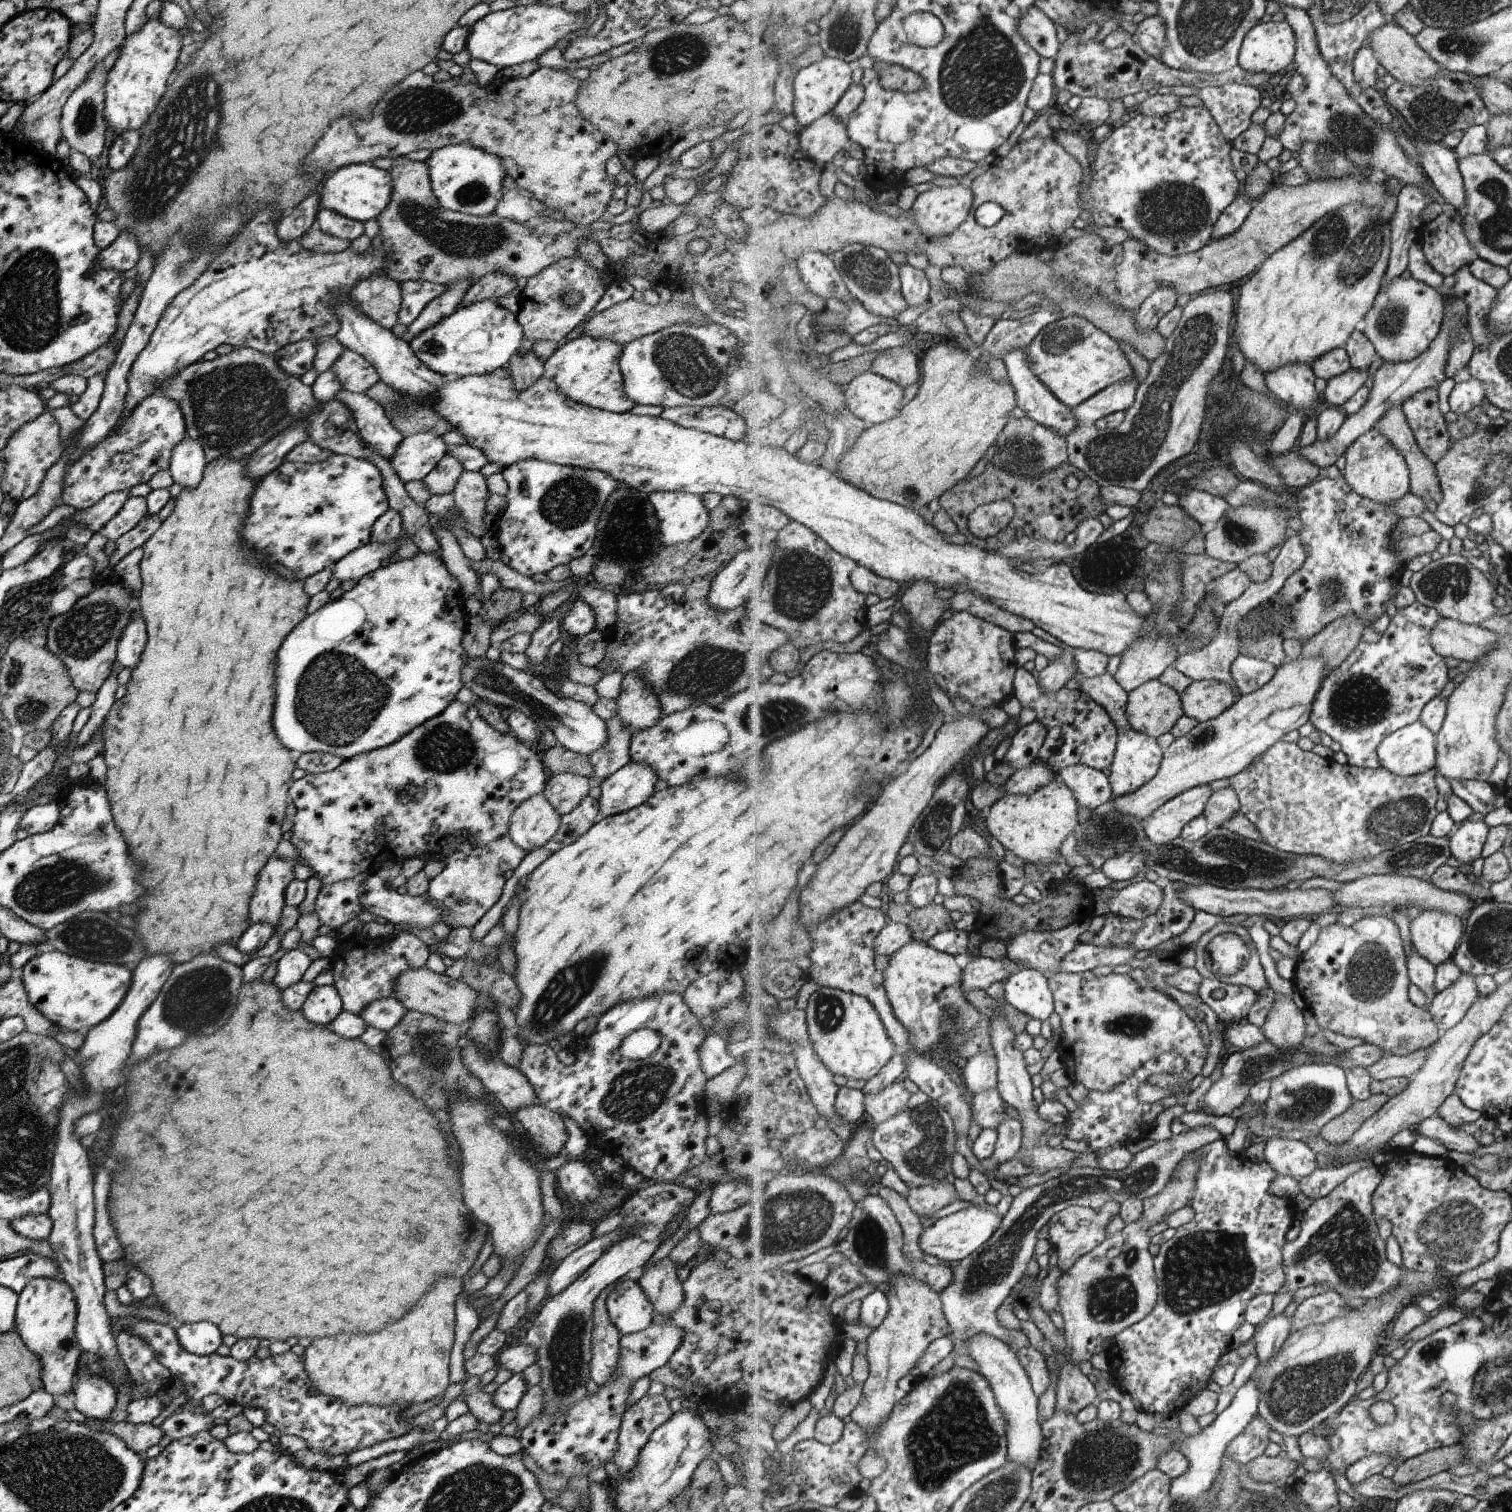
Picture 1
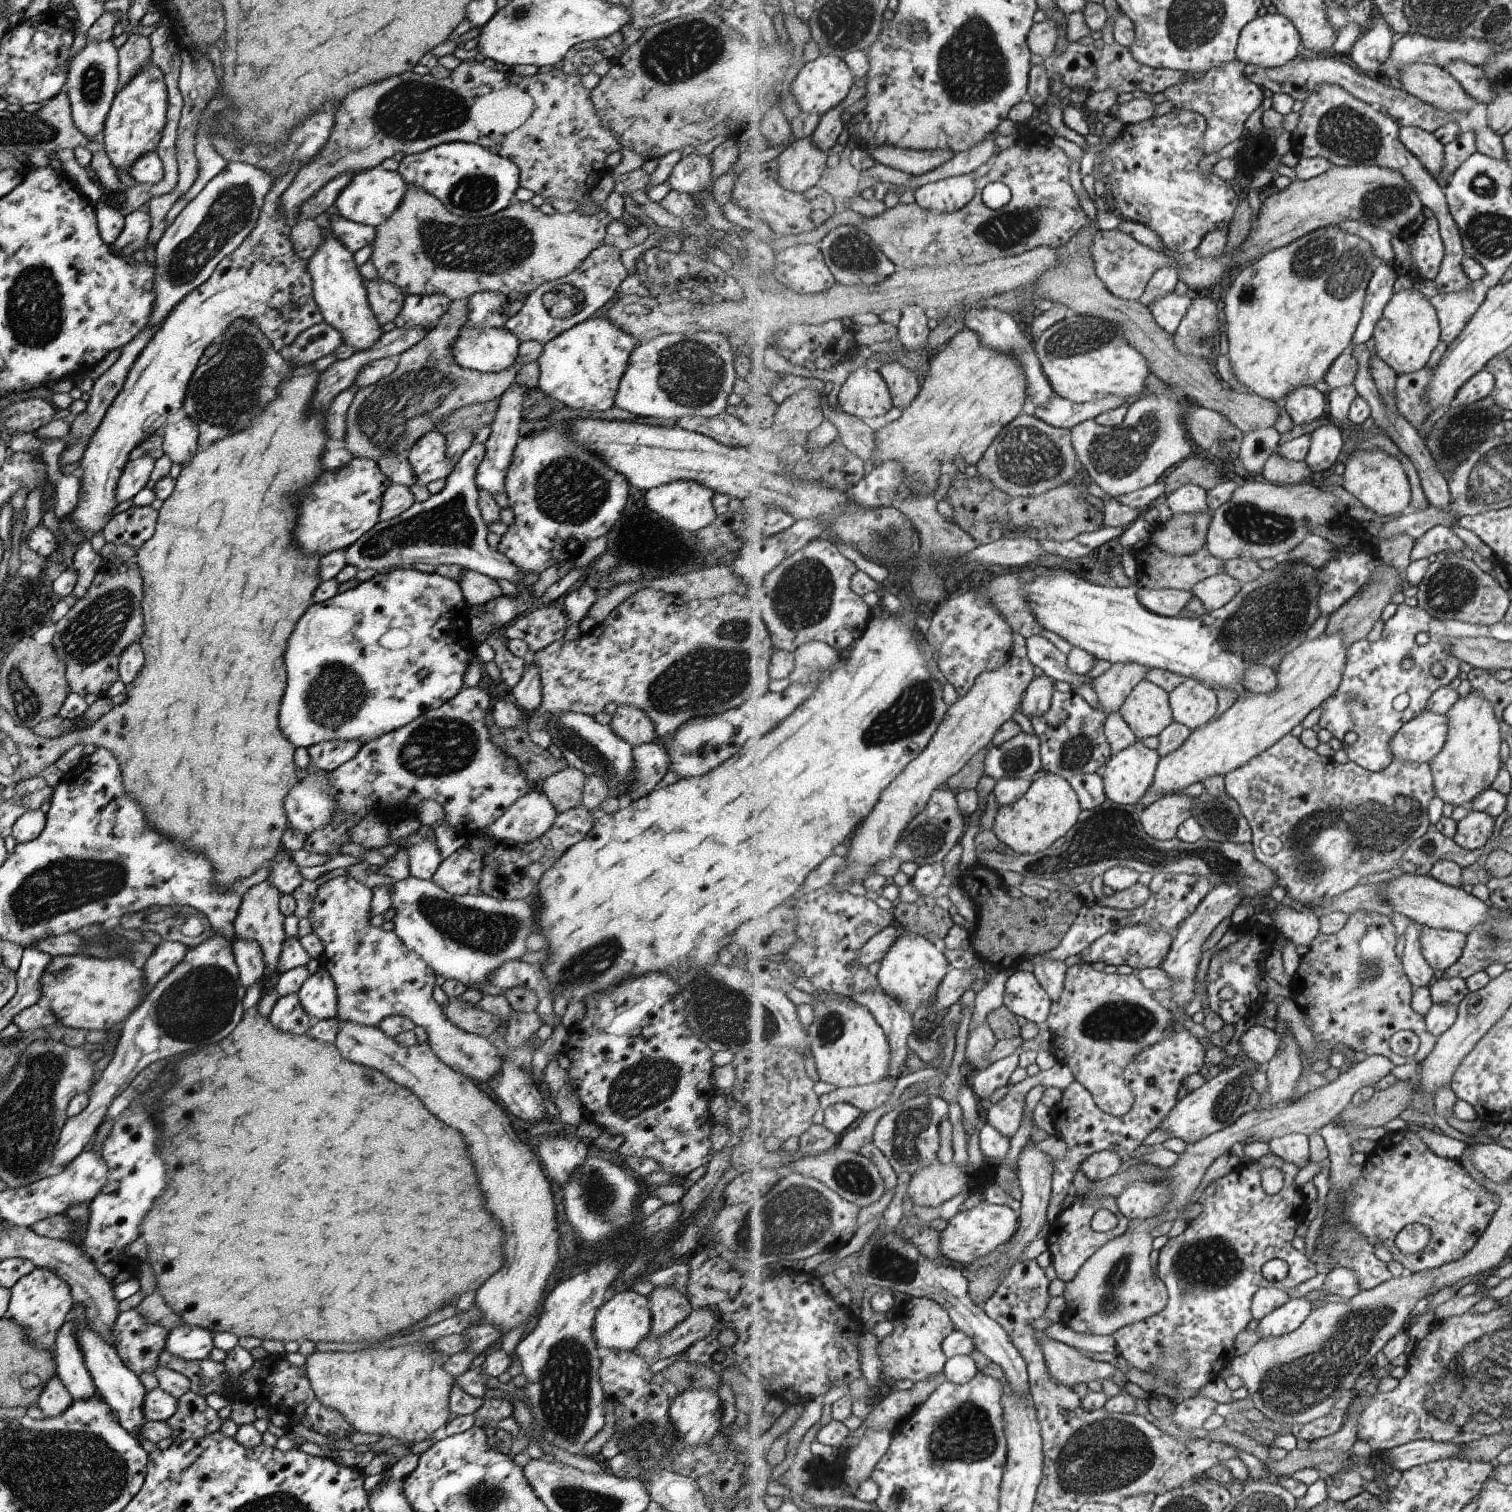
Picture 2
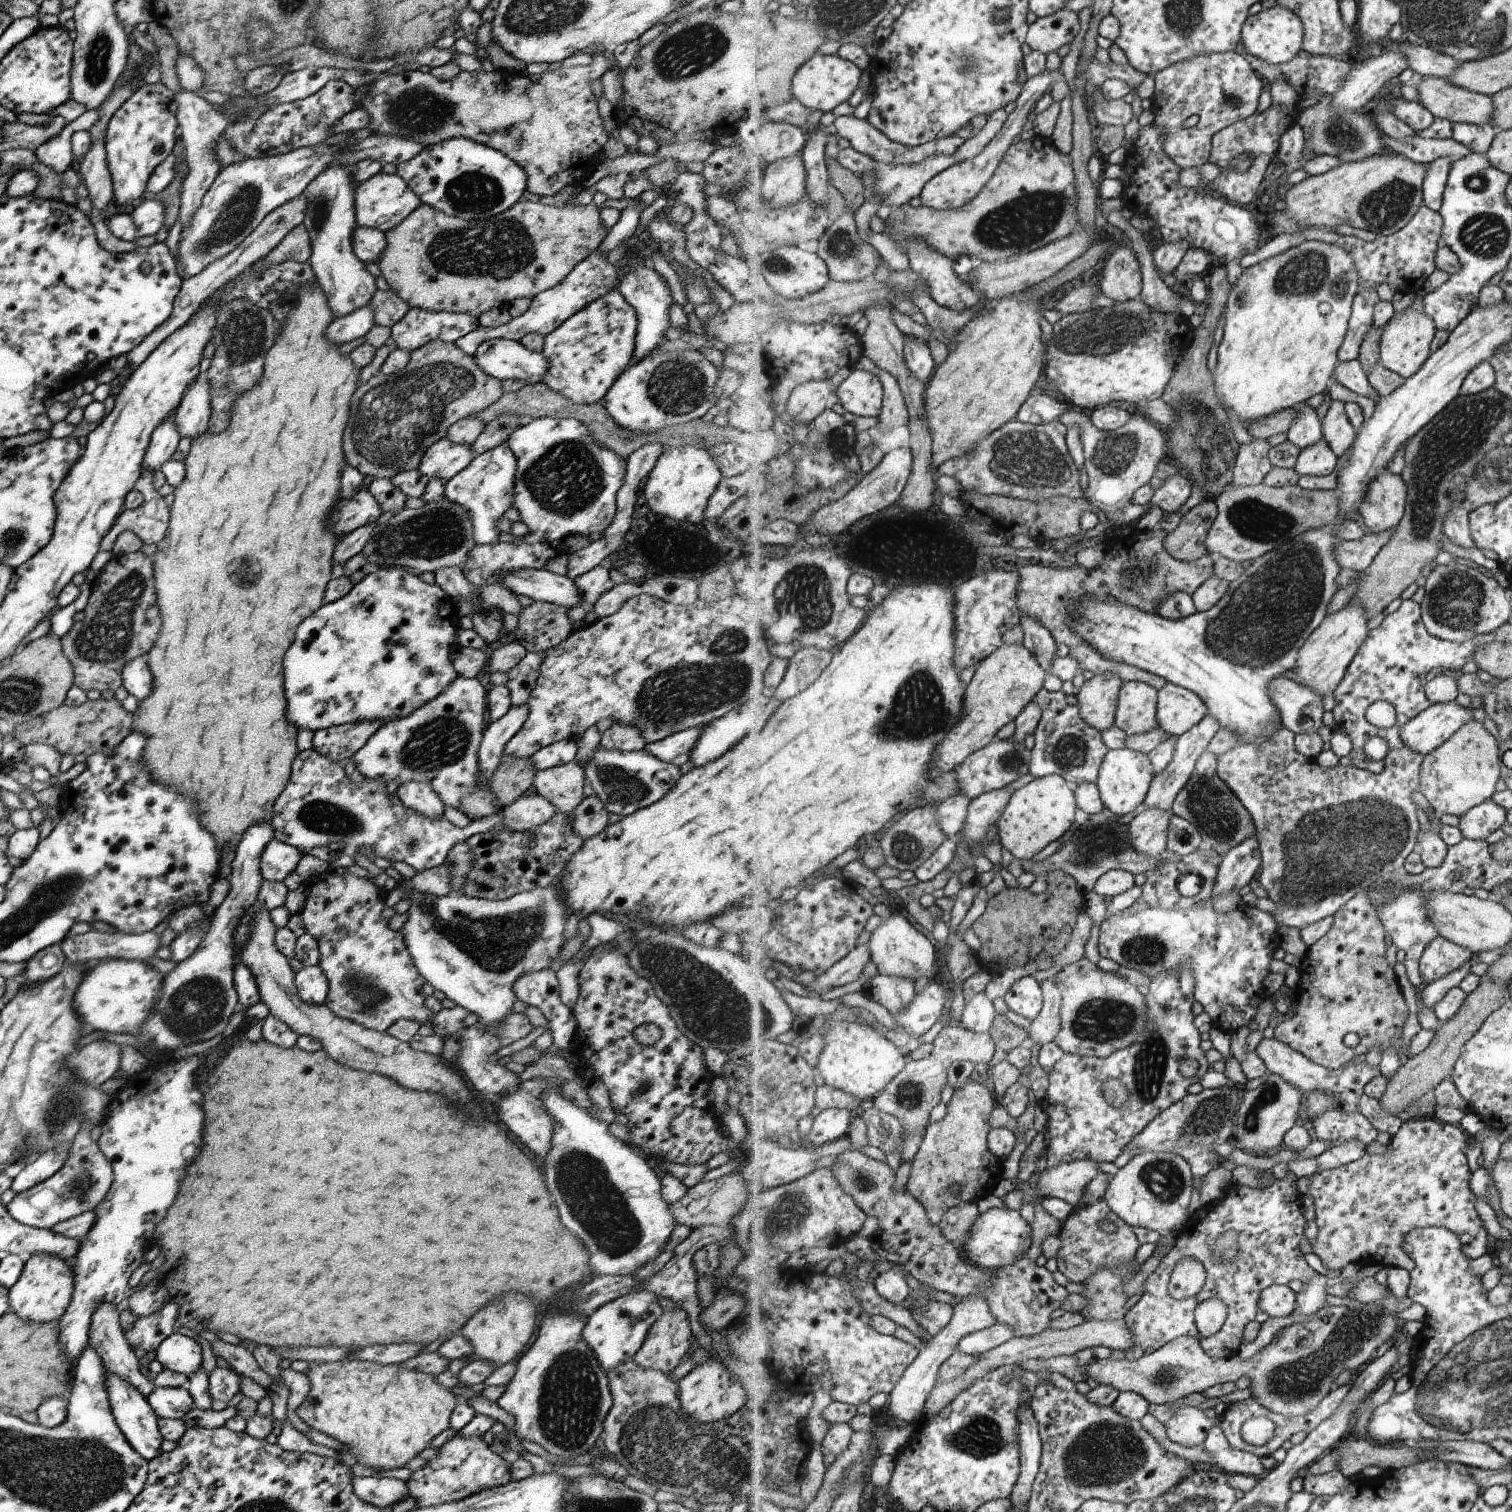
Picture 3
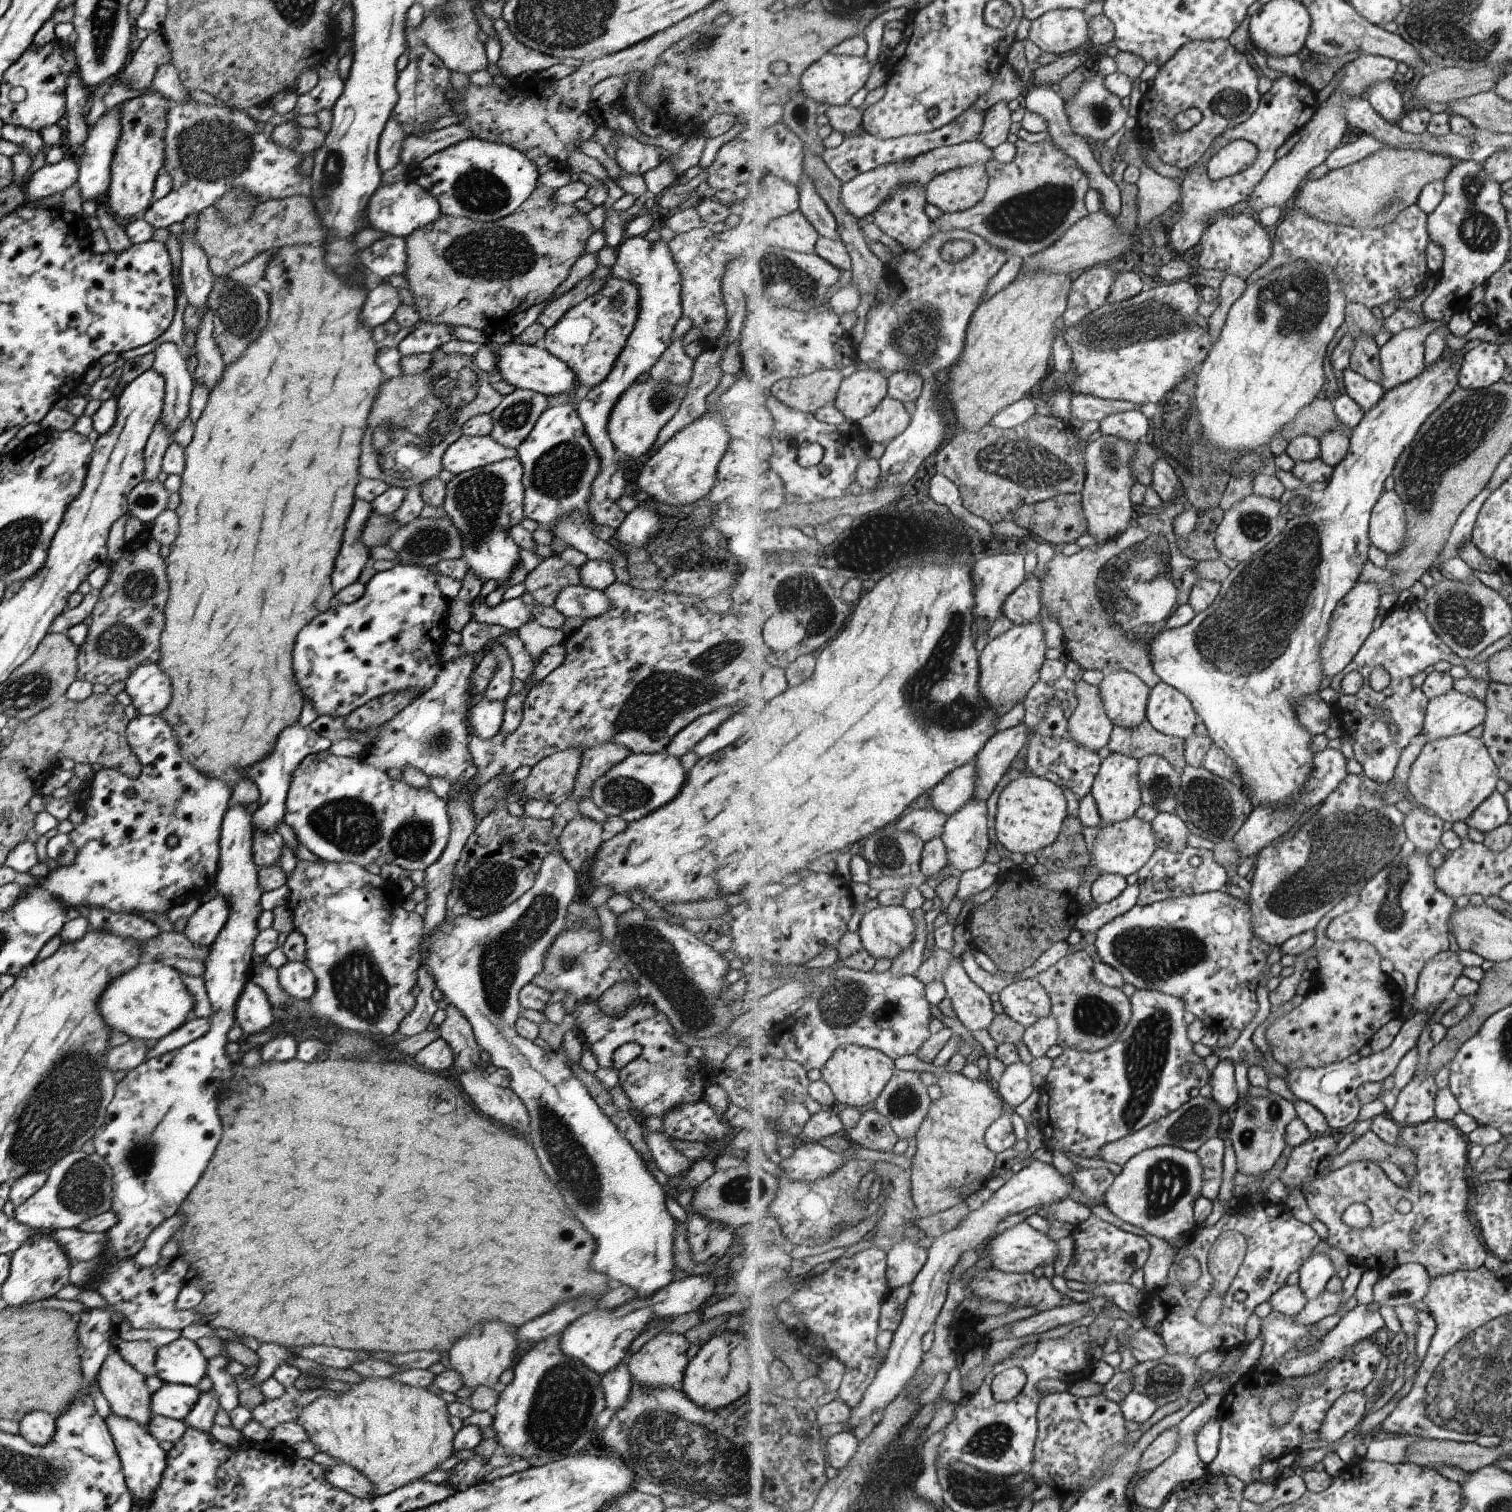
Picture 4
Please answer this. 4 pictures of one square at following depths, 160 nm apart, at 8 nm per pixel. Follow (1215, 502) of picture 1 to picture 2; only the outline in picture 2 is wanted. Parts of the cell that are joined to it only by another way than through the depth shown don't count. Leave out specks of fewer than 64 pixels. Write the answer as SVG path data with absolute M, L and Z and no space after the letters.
M1187 484L1167 494L1163 500L1173 514L1212 512L1207 500L1207 490L1195 484Z

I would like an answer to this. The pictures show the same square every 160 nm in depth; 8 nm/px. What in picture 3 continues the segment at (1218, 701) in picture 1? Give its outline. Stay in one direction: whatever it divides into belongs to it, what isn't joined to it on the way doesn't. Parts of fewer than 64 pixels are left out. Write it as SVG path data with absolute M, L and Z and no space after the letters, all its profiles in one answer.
M1168 683L1159 691L1157 720L1165 732L1181 737L1207 716L1207 704L1197 694L1183 686Z

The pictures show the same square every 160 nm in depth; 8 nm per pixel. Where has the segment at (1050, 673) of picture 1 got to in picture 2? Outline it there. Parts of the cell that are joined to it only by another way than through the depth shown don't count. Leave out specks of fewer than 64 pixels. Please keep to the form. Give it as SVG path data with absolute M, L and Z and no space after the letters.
M1046 675L1035 678L1027 690L1022 704L1022 714L1028 719L1035 716L1045 716L1051 709L1055 684Z

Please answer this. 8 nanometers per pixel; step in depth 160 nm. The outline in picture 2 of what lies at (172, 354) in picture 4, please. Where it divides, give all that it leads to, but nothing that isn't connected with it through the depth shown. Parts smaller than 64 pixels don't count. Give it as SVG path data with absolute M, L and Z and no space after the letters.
M149 454L132 456L129 462L123 468L123 474L117 478L115 482L115 502L130 500L140 492L149 481L151 470L155 466L155 458L151 458Z

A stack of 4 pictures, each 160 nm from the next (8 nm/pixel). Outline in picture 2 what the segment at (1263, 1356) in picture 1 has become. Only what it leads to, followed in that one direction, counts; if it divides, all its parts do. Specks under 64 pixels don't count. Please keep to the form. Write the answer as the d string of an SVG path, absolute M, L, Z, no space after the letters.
M1303 1297L1292 1299L1275 1313L1259 1321L1257 1329L1264 1338L1294 1332L1307 1321L1313 1310L1313 1301L1307 1301Z

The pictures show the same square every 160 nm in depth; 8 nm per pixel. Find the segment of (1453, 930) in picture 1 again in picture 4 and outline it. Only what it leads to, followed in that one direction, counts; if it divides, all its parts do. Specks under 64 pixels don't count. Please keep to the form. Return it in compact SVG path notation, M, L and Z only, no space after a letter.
M1444 950L1436 954L1427 961L1419 975L1413 1008L1420 1011L1436 1005L1439 1001L1443 1002L1462 976L1463 970L1465 966L1461 962L1459 951Z

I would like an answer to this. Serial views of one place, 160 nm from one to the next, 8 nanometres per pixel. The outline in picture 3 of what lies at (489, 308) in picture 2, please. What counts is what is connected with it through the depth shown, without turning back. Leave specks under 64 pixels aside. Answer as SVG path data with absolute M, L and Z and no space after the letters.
M409 308L403 318L391 326L390 339L397 349L413 352L433 340L455 343L455 340L476 330L478 318L471 314L451 312L425 312Z

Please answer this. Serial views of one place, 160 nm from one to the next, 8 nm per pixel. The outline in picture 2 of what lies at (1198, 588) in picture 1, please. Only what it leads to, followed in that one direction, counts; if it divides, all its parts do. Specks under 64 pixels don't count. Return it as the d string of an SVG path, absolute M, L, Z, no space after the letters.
M1151 542L1147 546L1143 546L1143 548L1134 547L1131 552L1137 564L1136 578L1139 589L1178 589L1192 592L1199 582L1225 571L1225 561L1213 556L1207 547L1189 556L1175 557L1161 551L1157 544Z

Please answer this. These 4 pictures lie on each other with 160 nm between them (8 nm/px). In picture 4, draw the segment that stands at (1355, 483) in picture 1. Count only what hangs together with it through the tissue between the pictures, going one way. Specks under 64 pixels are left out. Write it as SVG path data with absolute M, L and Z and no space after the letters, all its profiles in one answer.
M1393 488L1382 494L1370 520L1370 541L1387 555L1397 552L1406 541L1406 506Z

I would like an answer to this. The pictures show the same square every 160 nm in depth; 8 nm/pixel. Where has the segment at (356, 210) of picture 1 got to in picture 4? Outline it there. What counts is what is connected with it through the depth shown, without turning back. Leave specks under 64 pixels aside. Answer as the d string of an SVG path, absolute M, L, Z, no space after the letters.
M407 180L379 185L368 198L364 218L368 228L405 238L412 230L432 223L440 214L438 202L424 188Z

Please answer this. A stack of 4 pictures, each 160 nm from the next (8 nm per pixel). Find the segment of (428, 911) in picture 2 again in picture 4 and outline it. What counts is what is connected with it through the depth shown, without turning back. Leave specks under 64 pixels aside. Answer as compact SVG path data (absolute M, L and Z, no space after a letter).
M559 850L549 853L542 860L531 888L510 905L478 919L468 914L443 919L429 936L421 937L418 951L422 955L424 968L432 976L435 988L469 1021L476 1043L490 1056L489 1063L510 1072L509 1087L525 1105L531 1126L529 1140L543 1172L549 1176L553 1186L559 1184L559 1194L563 1196L567 1210L571 1210L571 1214L575 1214L583 1228L595 1238L595 1248L589 1262L591 1268L603 1273L606 1281L611 1284L633 1287L636 1297L646 1297L672 1281L675 1262L672 1234L675 1219L665 1207L666 1194L647 1170L646 1163L599 1110L583 1083L575 1078L567 1064L559 1060L549 1048L541 1049L514 1031L521 1008L518 992L542 971L551 943L565 930L566 912L577 892L578 884L579 877Z

